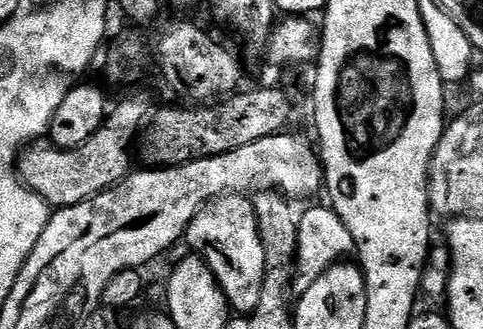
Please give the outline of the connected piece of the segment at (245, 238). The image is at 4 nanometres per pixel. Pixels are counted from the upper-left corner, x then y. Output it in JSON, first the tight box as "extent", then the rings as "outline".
{"extent":[185,195,264,313],"outline":[[[224,195],[213,201],[198,212],[195,219],[190,222],[185,242],[190,242],[189,250],[197,253],[218,280],[219,287],[226,295],[226,302],[238,313],[253,313],[256,305],[260,305],[260,289],[264,285],[264,245],[260,245],[260,233],[254,216],[254,205],[249,198],[240,195]]]}

